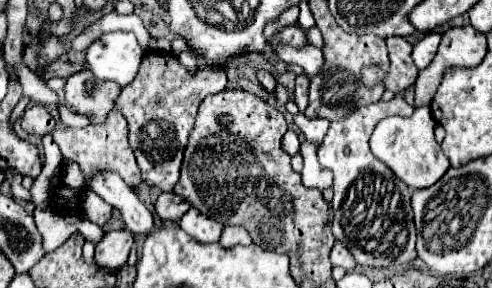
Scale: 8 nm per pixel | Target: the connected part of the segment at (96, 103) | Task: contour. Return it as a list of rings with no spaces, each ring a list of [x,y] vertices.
[[[88,68],[66,80],[66,104],[78,114],[86,114],[94,124],[104,122],[120,92],[116,82],[98,80]]]

